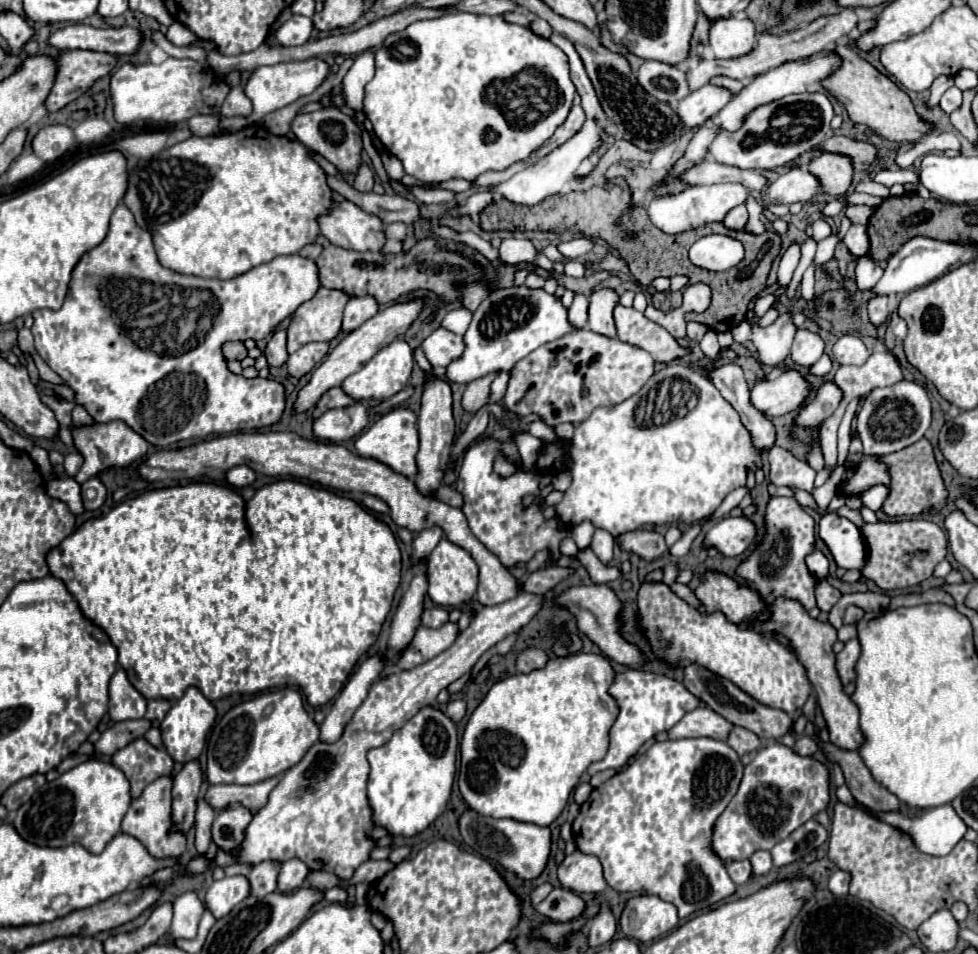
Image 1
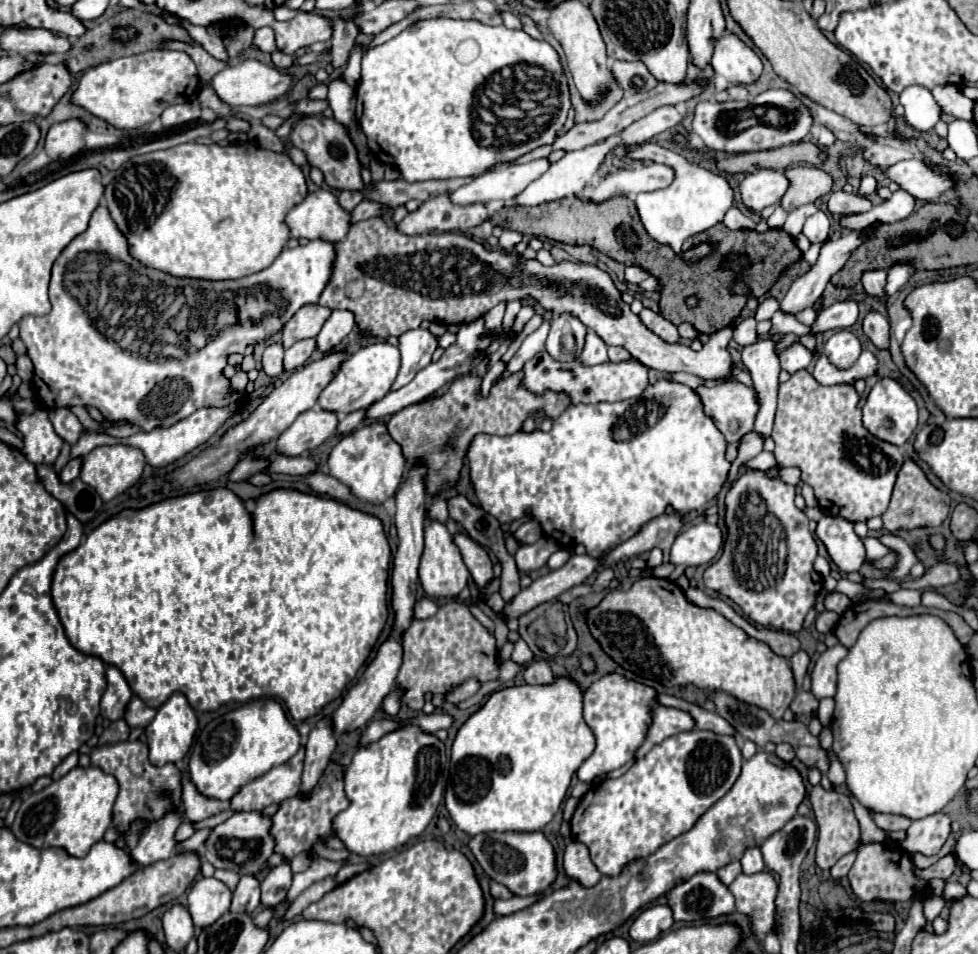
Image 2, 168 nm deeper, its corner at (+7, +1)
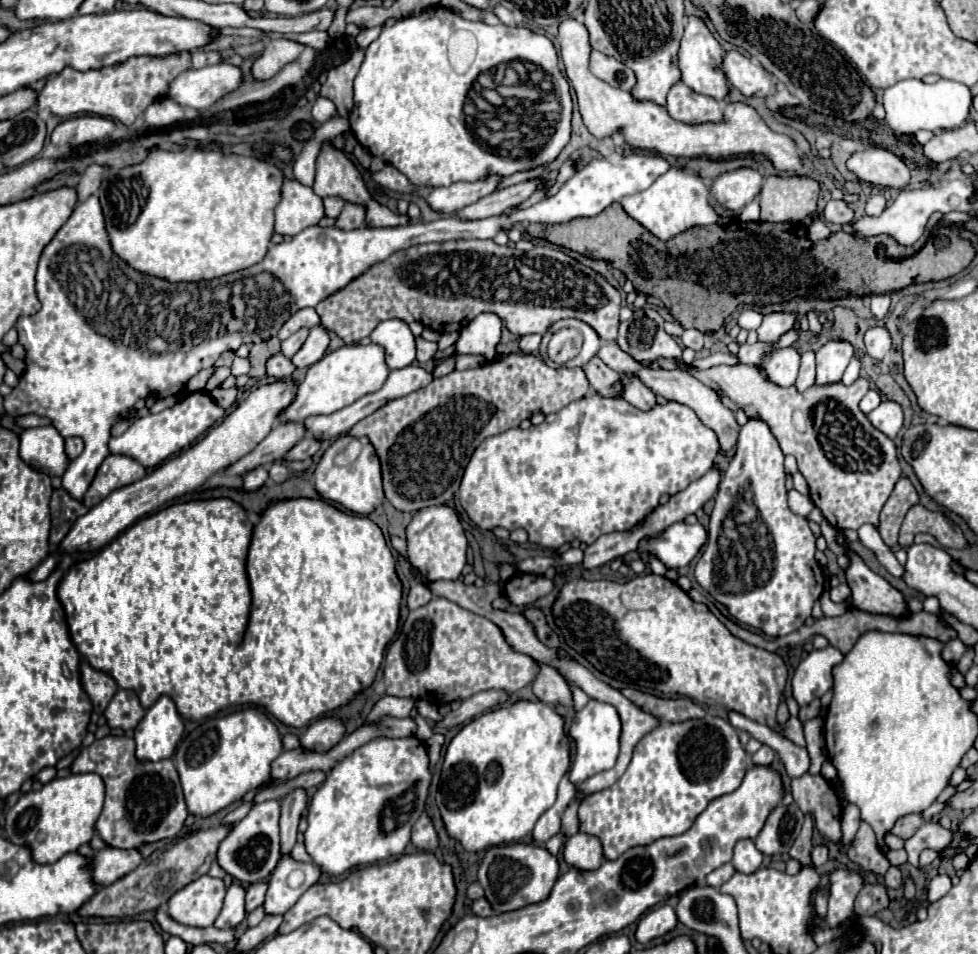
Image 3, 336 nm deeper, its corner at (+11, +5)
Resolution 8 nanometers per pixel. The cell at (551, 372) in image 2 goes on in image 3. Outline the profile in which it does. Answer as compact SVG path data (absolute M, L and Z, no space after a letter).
M622 375L620 381L624 381L624 397L622 399L626 399L628 403L632 403L634 407L638 407L642 411L656 405L654 393L636 375Z

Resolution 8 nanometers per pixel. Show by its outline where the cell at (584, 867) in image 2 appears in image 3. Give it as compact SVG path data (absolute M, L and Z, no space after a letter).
M576 833L564 845L564 861L580 871L596 871L604 863L602 845L592 835Z

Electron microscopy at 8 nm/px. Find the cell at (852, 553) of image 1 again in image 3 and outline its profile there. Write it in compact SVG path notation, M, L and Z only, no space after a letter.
M836 531L836 541L848 557L848 567L844 569L844 573L852 589L854 607L868 613L886 613L886 615L908 613L904 605L904 595L898 589L894 589L886 579L872 573L860 559L860 555L848 547L848 541L840 531Z

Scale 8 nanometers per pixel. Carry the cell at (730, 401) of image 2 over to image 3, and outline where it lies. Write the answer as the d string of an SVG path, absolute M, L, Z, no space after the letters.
M642 369L642 371L636 371L634 375L638 375L644 381L644 385L650 387L656 395L662 395L668 401L678 401L678 403L688 405L698 415L698 419L716 433L722 451L728 453L736 445L738 433L740 433L740 423L736 421L736 413L732 409L728 409L720 401L720 395L712 393L712 389L708 389L708 385L704 385L702 381L698 381L696 377L692 377L690 373L684 373L680 369L672 369L672 371L666 371L666 369L658 369L658 371Z

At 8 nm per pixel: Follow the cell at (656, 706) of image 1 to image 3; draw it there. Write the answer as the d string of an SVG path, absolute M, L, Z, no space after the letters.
M590 699L586 703L584 709L580 709L570 725L570 739L576 745L576 759L572 763L570 769L570 781L574 785L586 781L588 777L600 773L600 771L608 771L614 767L616 757L618 757L618 749L620 749L620 733L622 733L622 723L620 723L620 715L616 713L614 705Z

